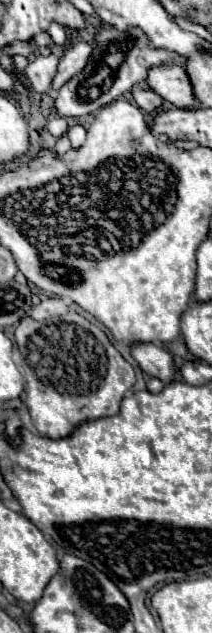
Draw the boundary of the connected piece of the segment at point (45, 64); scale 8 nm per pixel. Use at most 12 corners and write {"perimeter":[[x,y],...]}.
{"perimeter":[[37,55],[27,77],[37,93],[49,89],[57,55]]}

